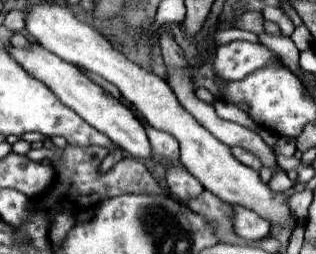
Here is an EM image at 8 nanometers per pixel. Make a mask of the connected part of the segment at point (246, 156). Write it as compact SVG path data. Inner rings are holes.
M232 147L232 155L234 155L240 163L244 163L246 167L252 167L254 171L258 171L258 169L262 167L262 163L260 163L250 151L244 151L242 147Z

